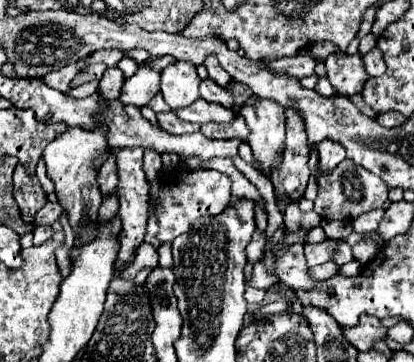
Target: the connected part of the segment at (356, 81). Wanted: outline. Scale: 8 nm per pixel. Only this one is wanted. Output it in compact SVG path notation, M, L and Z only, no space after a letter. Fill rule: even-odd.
M330 55L326 61L326 69L328 69L328 79L332 83L332 87L336 89L338 97L350 97L354 93L360 93L360 89L364 87L364 81L368 79L368 73L364 69L362 57L356 55Z

